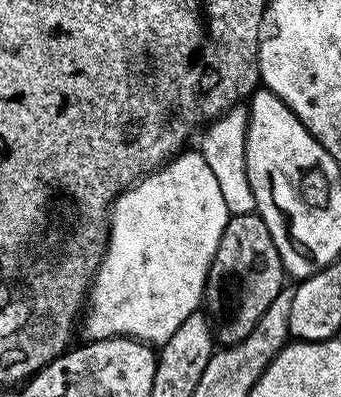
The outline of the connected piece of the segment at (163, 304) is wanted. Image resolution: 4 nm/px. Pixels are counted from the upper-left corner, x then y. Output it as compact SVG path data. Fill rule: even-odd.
M182 151L174 156L168 164L164 164L157 169L156 172L150 172L148 176L142 176L133 187L121 193L117 197L117 201L114 202L109 218L109 245L105 247L105 256L101 259L97 276L93 280L93 287L89 290L87 307L83 312L83 332L85 328L84 339L86 341L110 340L116 336L127 336L131 340L141 341L142 344L160 346L168 342L171 334L175 334L175 330L179 330L179 326L183 326L183 322L187 322L187 318L192 312L198 311L202 307L209 269L213 266L213 259L219 250L219 238L223 238L223 230L227 226L230 214L226 203L223 202L218 179L212 174L211 167L204 160L200 151L189 151Z

